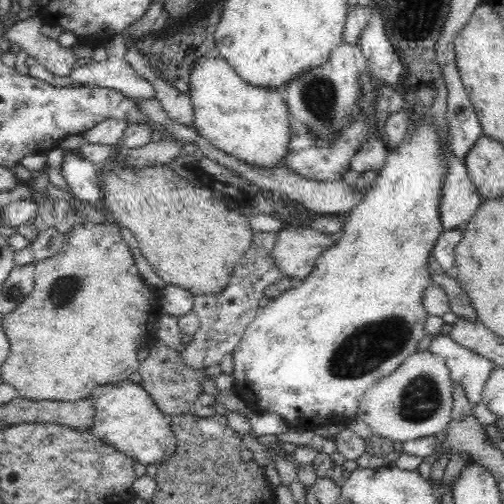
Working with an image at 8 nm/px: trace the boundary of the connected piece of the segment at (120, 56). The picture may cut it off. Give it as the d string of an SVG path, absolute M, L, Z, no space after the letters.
M122 33L115 34L107 43L109 57L88 65L74 65L69 76L77 86L96 85L118 90L131 99L156 99L155 88L141 77L125 59L129 43Z

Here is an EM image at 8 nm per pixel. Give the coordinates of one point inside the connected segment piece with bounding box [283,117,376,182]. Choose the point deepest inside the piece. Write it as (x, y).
(319, 160)

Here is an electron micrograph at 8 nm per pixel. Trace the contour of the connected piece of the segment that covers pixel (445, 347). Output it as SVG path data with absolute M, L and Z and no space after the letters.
M450 335L433 336L428 351L446 363L450 371L452 388L460 385L472 408L483 400L481 394L490 373L496 367L500 367L458 344Z

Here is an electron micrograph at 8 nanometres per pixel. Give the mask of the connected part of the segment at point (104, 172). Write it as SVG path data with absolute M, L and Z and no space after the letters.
M166 165L142 167L138 170L118 170L118 172L111 172L111 170L106 167L105 169L99 169L99 180L101 182L102 193L105 195L105 198L108 199L111 220L128 234L133 247L142 253L143 257L148 261L148 264L150 264L151 269L158 274L166 285L180 286L194 297L219 293L225 289L235 266L239 263L240 259L244 258L244 254L246 254L248 250L250 250L250 246L252 246L254 232L250 226L248 216L235 213L228 203L224 203L221 198L216 197L213 192L208 191L206 188L200 189L192 186L192 184L189 184L186 180L179 178L179 176Z

